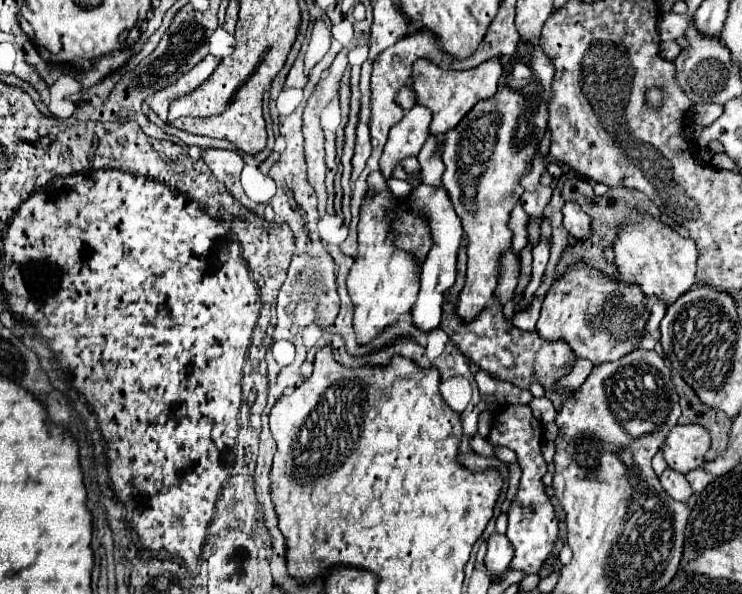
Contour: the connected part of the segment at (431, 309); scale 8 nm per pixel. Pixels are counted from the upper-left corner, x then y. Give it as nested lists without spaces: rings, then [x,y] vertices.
[[[421,183],[419,187],[415,187],[411,191],[411,195],[405,199],[407,205],[413,211],[419,211],[423,215],[423,219],[427,219],[429,231],[431,231],[431,239],[433,239],[433,247],[423,263],[423,273],[421,273],[421,291],[419,297],[411,309],[411,317],[413,323],[417,327],[421,327],[423,331],[431,331],[435,327],[439,327],[441,321],[441,305],[445,299],[445,291],[453,287],[455,283],[455,265],[457,265],[457,251],[461,247],[461,237],[463,237],[463,229],[461,229],[461,221],[457,219],[457,213],[453,211],[453,203],[449,199],[449,193],[443,187],[433,187],[433,185],[425,185]]]

